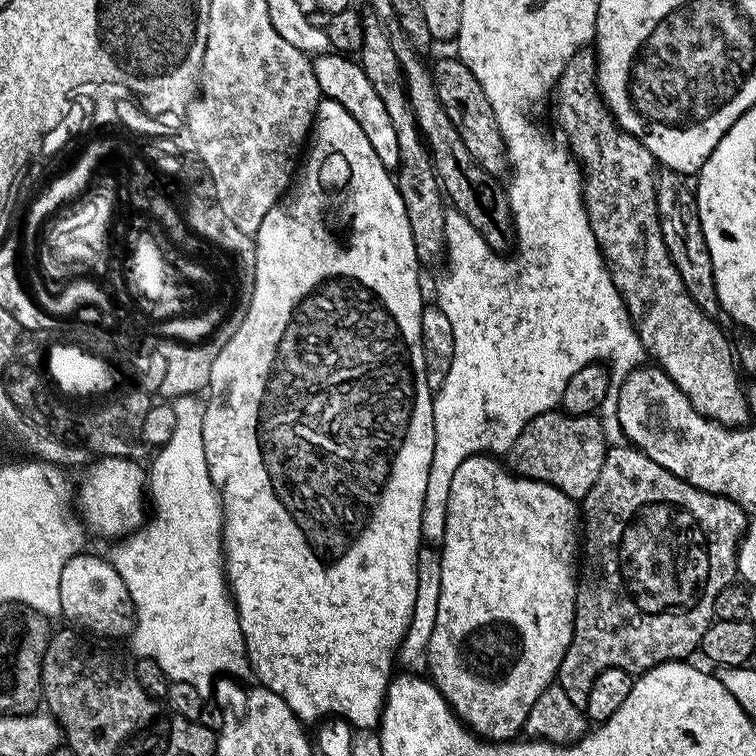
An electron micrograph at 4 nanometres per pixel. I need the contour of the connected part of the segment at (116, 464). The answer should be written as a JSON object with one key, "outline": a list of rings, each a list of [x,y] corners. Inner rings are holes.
{"outline":[[[101,456],[83,469],[84,477],[74,492],[78,515],[89,529],[111,538],[123,538],[145,523],[146,468],[127,456]]]}

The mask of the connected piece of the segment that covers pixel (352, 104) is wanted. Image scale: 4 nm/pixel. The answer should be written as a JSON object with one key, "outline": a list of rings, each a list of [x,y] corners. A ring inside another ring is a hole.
{"outline":[[[329,50],[312,60],[312,69],[318,78],[321,93],[331,103],[339,104],[350,119],[362,126],[362,134],[366,134],[374,154],[378,154],[378,162],[382,162],[382,166],[390,170],[399,168],[398,137],[394,125],[390,123],[390,117],[386,114],[386,106],[382,106],[382,98],[374,94],[374,86],[370,86],[370,78],[366,78],[359,63],[351,55]]]}

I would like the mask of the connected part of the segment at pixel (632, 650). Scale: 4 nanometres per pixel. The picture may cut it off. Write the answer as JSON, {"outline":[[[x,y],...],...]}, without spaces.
{"outline":[[[620,446],[609,447],[606,458],[602,462],[602,474],[598,474],[598,482],[594,482],[590,494],[586,494],[582,501],[582,563],[578,568],[576,585],[576,617],[574,618],[572,641],[562,658],[558,673],[560,687],[566,692],[574,706],[580,709],[584,709],[586,706],[590,686],[594,682],[594,678],[598,678],[598,674],[602,674],[602,670],[621,668],[633,674],[649,672],[654,666],[671,660],[687,661],[691,657],[688,655],[699,649],[703,635],[714,621],[716,614],[714,602],[718,598],[718,594],[722,594],[722,590],[737,579],[736,549],[741,536],[744,535],[745,528],[750,523],[748,513],[742,511],[734,502],[730,502],[730,498],[715,496],[690,486],[682,478],[670,474],[670,470],[658,466],[658,462],[654,462],[635,446],[616,447]]]}

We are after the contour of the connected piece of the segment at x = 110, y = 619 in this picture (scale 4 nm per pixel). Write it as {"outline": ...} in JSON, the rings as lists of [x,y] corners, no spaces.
{"outline":[[[81,554],[70,558],[62,570],[62,582],[58,582],[59,615],[73,620],[77,629],[96,638],[131,637],[132,629],[136,626],[136,611],[126,590],[126,582],[118,578],[118,570],[114,570],[111,560],[103,555],[88,555]]]}

